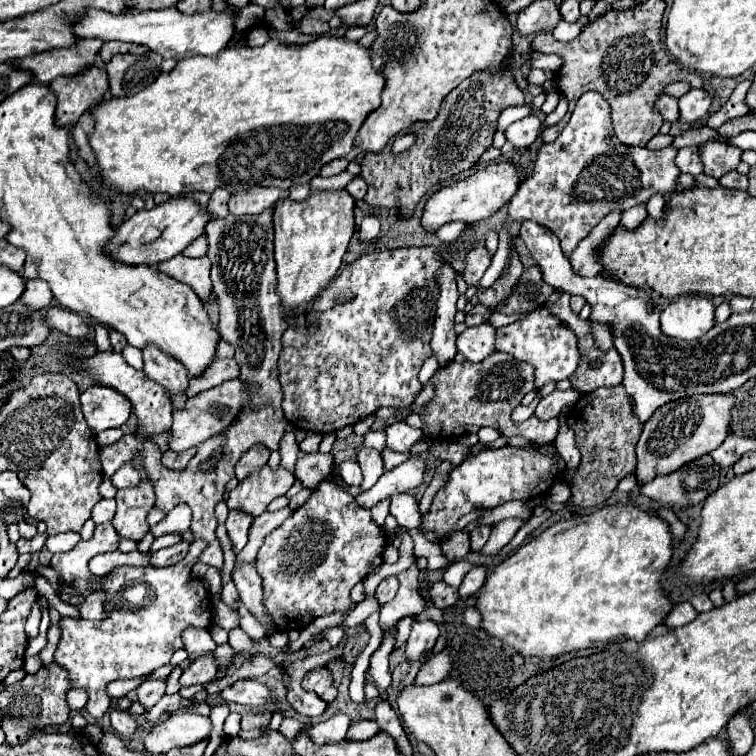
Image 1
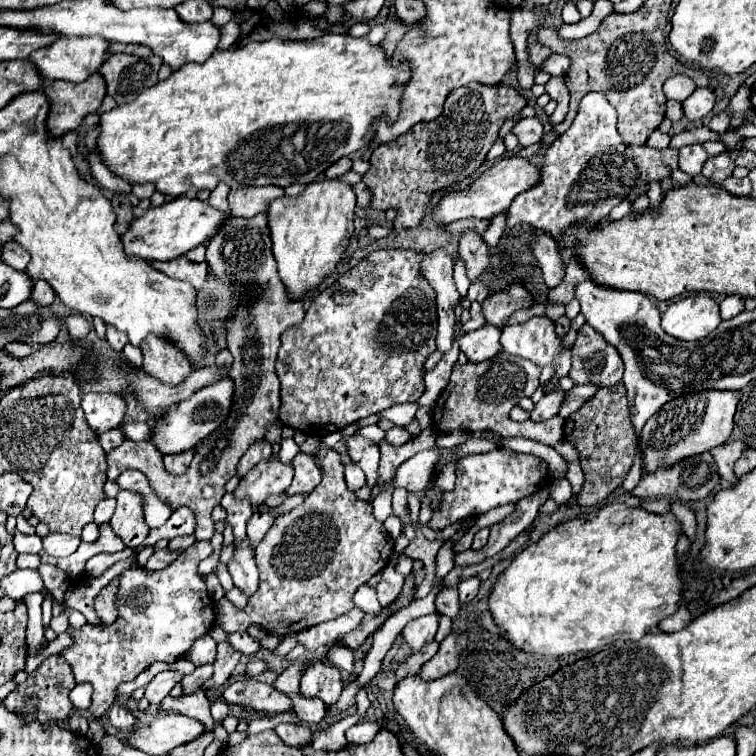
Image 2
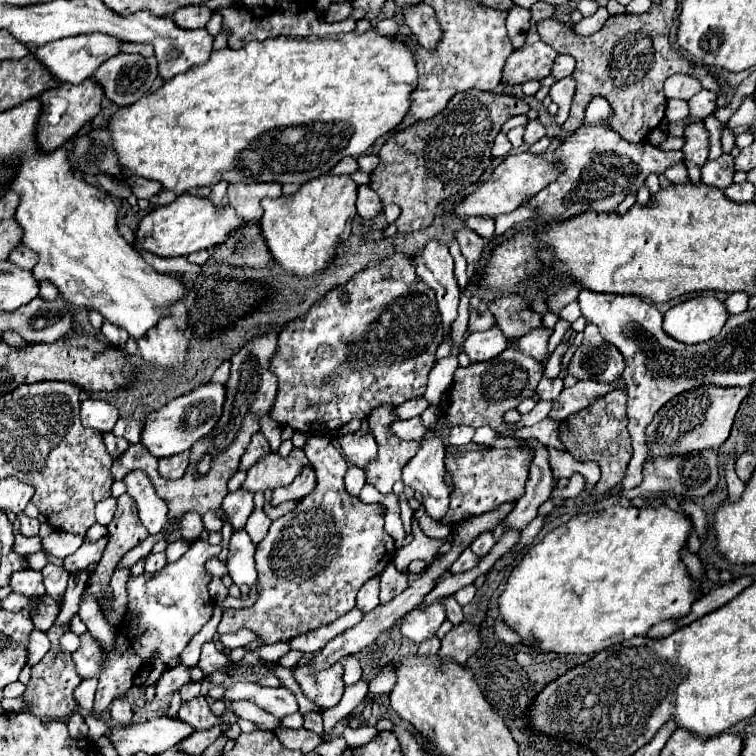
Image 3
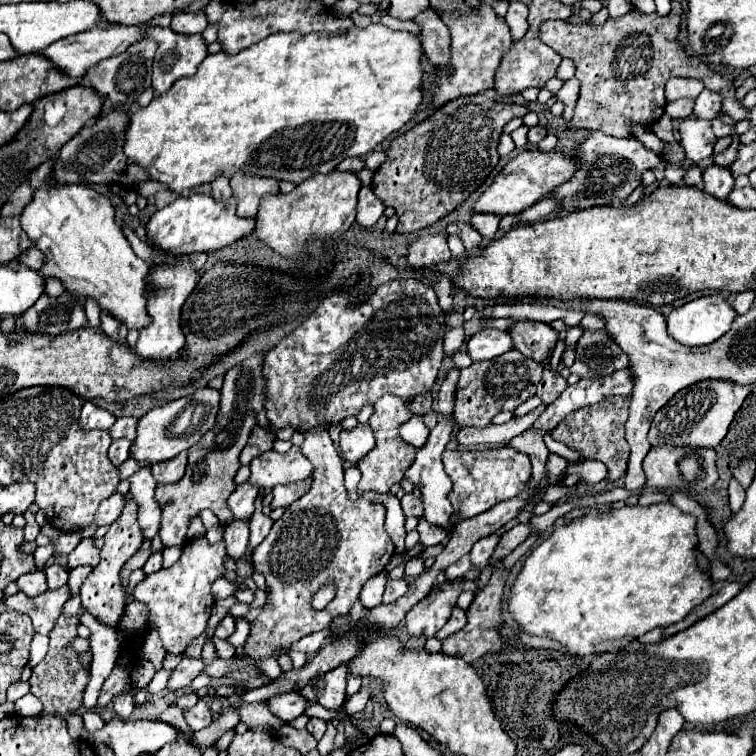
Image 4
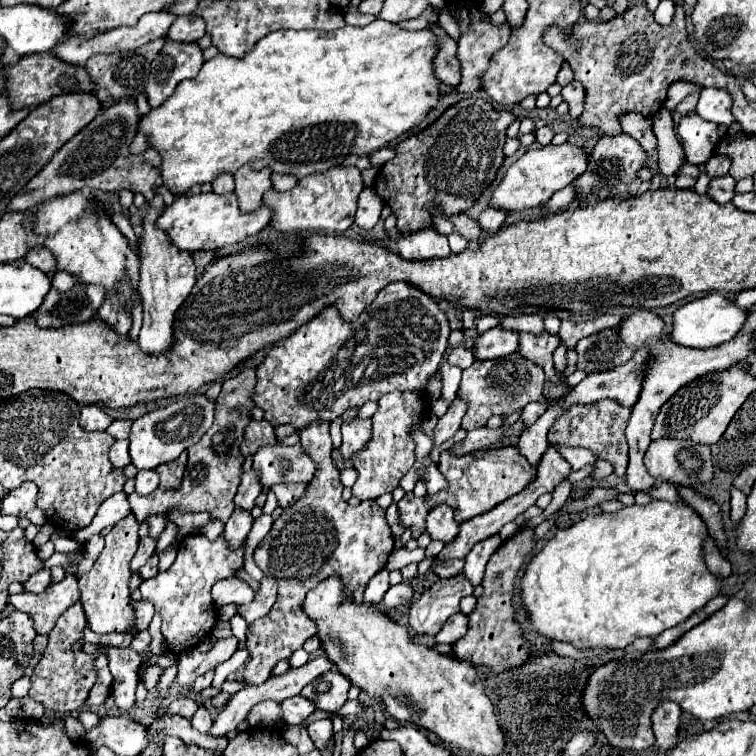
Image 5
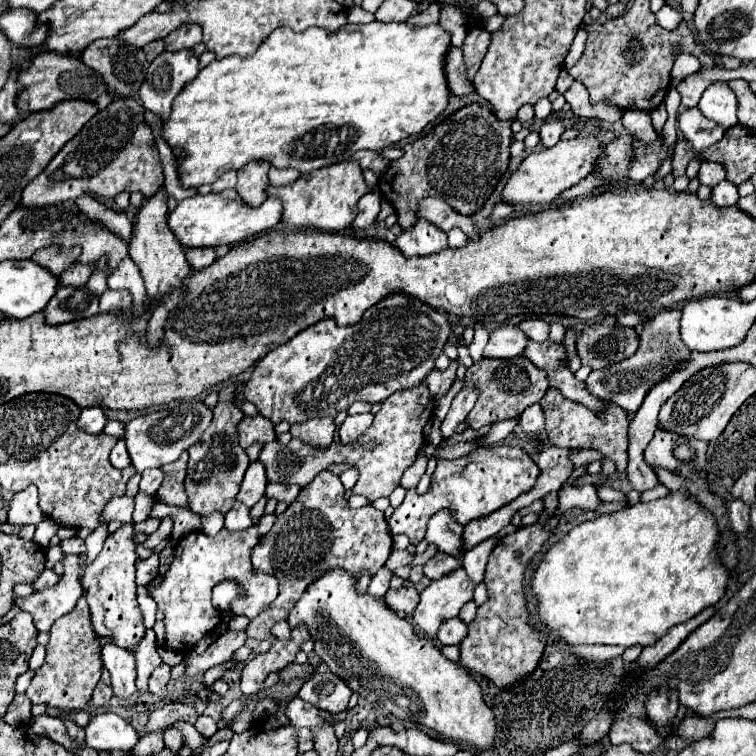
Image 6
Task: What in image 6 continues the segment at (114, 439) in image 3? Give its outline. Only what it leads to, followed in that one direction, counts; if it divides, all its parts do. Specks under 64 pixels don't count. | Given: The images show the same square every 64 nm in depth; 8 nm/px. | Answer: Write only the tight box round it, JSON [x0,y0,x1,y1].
[110,440,130,468]

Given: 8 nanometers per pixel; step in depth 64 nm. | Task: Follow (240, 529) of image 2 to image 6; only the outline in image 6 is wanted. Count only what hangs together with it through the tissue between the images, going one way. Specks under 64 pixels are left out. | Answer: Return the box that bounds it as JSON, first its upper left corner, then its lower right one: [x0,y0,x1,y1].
[238,460,268,508]

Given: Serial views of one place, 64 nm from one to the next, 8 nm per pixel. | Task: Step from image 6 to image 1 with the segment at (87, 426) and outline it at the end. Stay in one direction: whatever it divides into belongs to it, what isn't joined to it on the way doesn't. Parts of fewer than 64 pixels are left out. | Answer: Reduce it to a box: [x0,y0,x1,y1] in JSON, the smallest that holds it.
[80,386,132,432]

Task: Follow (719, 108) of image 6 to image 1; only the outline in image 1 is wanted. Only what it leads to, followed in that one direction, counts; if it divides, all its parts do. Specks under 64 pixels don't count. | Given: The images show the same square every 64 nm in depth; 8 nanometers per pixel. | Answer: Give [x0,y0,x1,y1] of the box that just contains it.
[678,88,712,122]

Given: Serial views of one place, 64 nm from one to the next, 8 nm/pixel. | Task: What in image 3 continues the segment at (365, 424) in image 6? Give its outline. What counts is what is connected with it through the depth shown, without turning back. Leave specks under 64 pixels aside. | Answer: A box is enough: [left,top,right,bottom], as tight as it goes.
[340,432,378,468]

